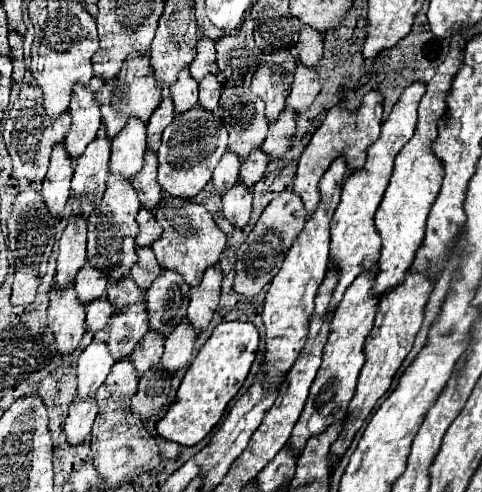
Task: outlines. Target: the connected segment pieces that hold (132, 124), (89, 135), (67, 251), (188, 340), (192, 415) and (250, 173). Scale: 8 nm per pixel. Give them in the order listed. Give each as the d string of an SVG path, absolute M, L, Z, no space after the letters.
M129 118L123 130L113 138L111 148L111 172L125 174L127 178L135 176L143 166L143 154L147 148L145 142L145 122L141 118Z
M81 84L73 86L69 112L73 122L65 136L65 146L69 148L71 158L79 158L85 146L93 142L93 138L97 138L97 130L101 124L99 102L95 94L89 90L89 86L81 86Z
M71 212L67 218L67 228L59 240L55 286L63 288L77 276L87 258L85 244L87 244L87 220L85 216Z
M183 320L167 338L165 338L165 352L161 358L161 364L169 372L177 372L179 368L187 366L191 360L191 350L195 344L197 332L189 324L189 320Z
M235 320L219 324L209 336L209 340L201 346L195 360L191 362L185 378L181 380L173 404L169 406L165 416L157 422L155 426L157 434L181 446L195 446L197 442L201 442L221 420L227 404L243 386L249 368L255 360L257 348L259 348L259 332L251 322Z
M255 148L241 164L241 174L239 174L239 180L245 182L245 186L253 188L265 174L265 168L267 168L267 154L261 150L261 148Z

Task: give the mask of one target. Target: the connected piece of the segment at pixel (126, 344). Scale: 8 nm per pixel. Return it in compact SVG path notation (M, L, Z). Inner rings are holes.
M145 300L135 304L125 304L115 310L109 324L107 346L115 360L127 358L133 352L133 346L149 330L149 318L145 314Z

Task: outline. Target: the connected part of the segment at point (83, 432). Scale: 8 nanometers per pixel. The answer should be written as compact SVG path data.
M75 398L71 402L65 418L65 434L71 444L81 444L85 440L85 436L91 432L97 412L97 398Z

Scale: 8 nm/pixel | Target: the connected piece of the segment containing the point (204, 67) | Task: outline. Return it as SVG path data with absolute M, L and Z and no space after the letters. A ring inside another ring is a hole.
M201 36L197 42L197 56L189 66L195 80L201 80L205 74L215 70L215 40Z

